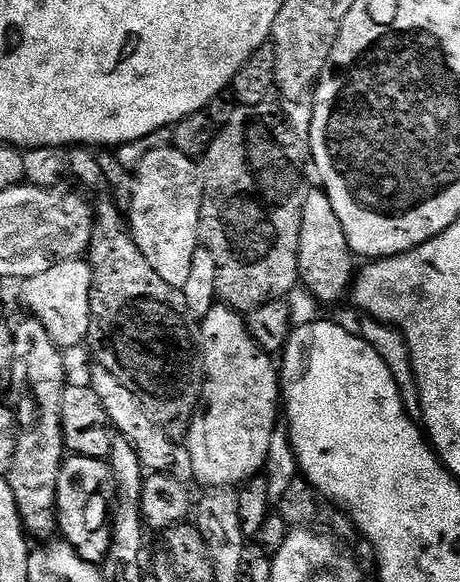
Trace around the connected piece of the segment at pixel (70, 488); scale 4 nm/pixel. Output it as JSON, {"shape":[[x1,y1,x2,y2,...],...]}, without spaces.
{"shape":[[80,454,64,457,57,476,58,533,81,556,81,560,102,564,111,543,111,512,115,497,115,479,111,477,110,461]]}

